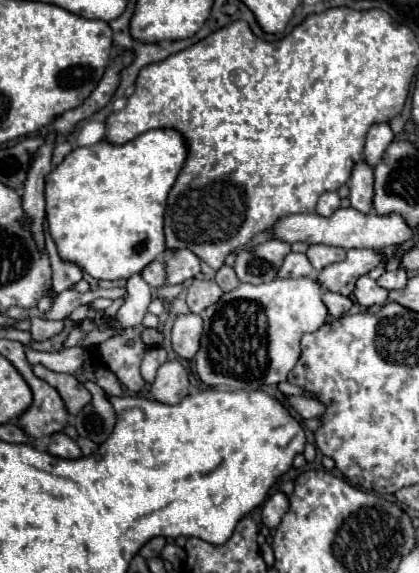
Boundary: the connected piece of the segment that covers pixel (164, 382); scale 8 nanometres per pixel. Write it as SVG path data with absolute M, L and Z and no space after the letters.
M164 362L158 368L156 380L150 388L150 394L154 400L164 402L164 404L178 404L184 396L190 392L190 380L186 368L178 362Z

